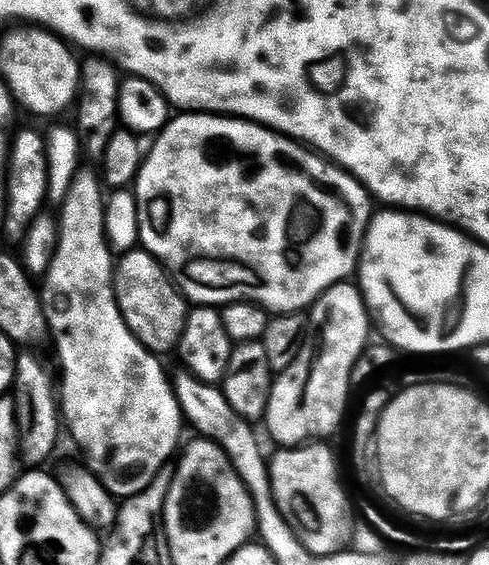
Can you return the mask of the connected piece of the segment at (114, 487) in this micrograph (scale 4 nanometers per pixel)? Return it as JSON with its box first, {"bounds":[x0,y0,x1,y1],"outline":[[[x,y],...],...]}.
{"bounds":[40,169,180,500],"outline":[[[77,169],[76,175],[72,177],[70,188],[66,192],[64,201],[58,206],[58,221],[60,224],[60,235],[58,236],[58,248],[54,252],[54,260],[50,264],[48,273],[43,275],[42,289],[40,290],[40,302],[44,306],[44,315],[48,321],[51,341],[56,341],[56,354],[60,357],[60,370],[64,373],[64,387],[58,390],[62,399],[62,418],[66,423],[66,430],[72,433],[74,441],[80,445],[80,450],[85,454],[86,465],[95,474],[106,489],[110,491],[113,498],[127,500],[142,492],[158,476],[160,470],[165,469],[173,461],[180,442],[180,401],[176,399],[176,391],[170,378],[164,375],[164,366],[157,355],[150,353],[147,348],[130,332],[126,320],[122,320],[122,312],[118,308],[116,299],[116,283],[114,281],[114,251],[108,245],[107,234],[104,231],[104,207],[106,205],[106,190],[102,185],[99,173],[92,170]]]}

